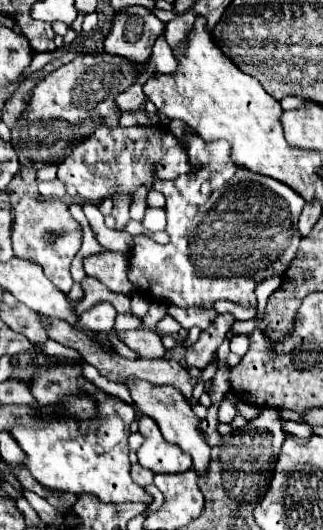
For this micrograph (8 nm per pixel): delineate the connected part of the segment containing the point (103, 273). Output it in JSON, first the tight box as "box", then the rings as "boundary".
{"box":[84,251,132,297],"boundary":[[[106,251],[84,259],[84,271],[88,277],[102,281],[110,291],[132,297],[132,283],[126,277],[128,261],[118,251]]]}

